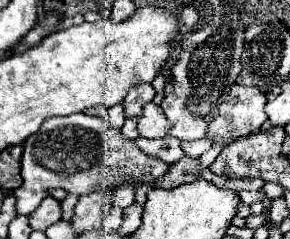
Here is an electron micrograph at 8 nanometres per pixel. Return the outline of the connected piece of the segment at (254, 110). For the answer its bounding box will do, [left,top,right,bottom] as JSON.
[207,84,267,142]

